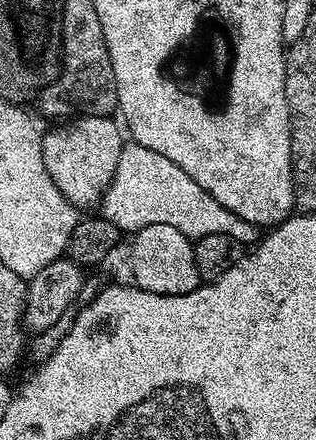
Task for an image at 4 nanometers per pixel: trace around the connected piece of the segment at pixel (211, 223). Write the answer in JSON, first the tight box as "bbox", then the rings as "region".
{"bbox":[102,143,261,247],"region":[[[134,143],[124,144],[119,166],[111,186],[103,193],[103,201],[107,210],[102,210],[102,218],[115,224],[120,231],[138,231],[153,223],[169,223],[169,227],[177,227],[181,235],[192,239],[205,235],[229,235],[244,247],[254,246],[261,237],[256,225],[221,207],[221,203],[217,203],[209,191],[197,187],[197,183],[193,183],[177,163],[165,159],[165,155],[157,155],[157,151],[149,151],[149,147]]]}

